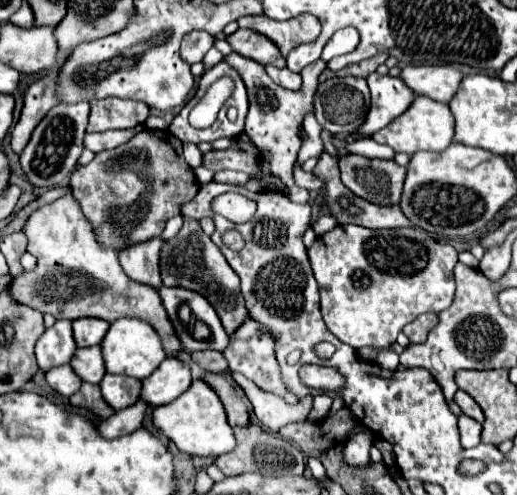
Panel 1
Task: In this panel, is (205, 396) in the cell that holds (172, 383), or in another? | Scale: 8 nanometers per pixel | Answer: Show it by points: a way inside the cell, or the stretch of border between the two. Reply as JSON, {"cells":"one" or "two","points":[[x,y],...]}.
{"cells":"two","points":[[155,408],[175,401],[177,397],[180,397],[191,387],[192,381]]}

